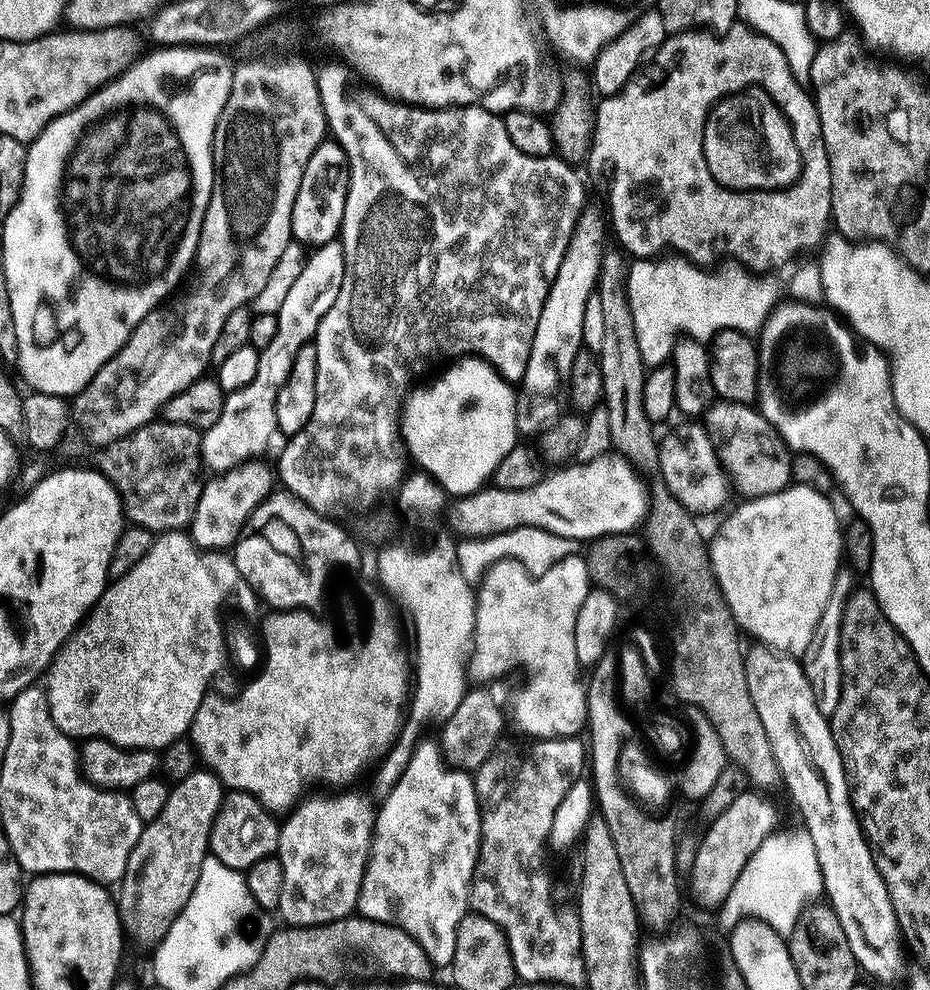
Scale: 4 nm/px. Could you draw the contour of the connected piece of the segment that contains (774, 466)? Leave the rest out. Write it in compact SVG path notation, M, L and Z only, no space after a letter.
M717 399L704 413L702 423L712 435L720 459L734 481L734 488L741 492L741 497L765 496L782 491L793 483L793 451L778 430L755 407L735 404L729 400Z

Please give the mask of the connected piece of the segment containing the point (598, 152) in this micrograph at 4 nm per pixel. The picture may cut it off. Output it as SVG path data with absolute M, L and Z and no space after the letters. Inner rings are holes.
M735 26L723 34L713 34L708 30L691 30L678 32L669 35L660 43L660 47L656 49L654 55L641 67L640 71L635 72L630 78L630 82L626 82L626 86L616 96L606 96L599 101L600 105L595 105L594 119L592 121L592 145L588 150L588 158L586 168L589 168L596 176L608 176L608 212L610 217L610 228L616 231L616 240L621 249L629 257L632 258L656 258L667 248L673 248L673 253L679 254L683 259L691 261L697 266L712 266L719 256L729 256L729 261L735 262L737 265L743 266L747 271L753 274L764 274L771 268L780 268L783 264L788 264L795 258L799 252L808 252L811 248L819 249L823 245L826 237L830 232L830 221L832 219L832 187L830 186L830 158L826 150L826 142L822 138L822 122L818 118L818 110L816 109L816 101L812 98L812 93L805 85L800 84L799 80L791 73L791 68L787 64L786 56L782 50L778 48L770 40L753 32L747 26ZM755 86L759 91L764 92L773 102L780 107L780 113L788 120L788 125L792 128L792 137L798 146L798 154L800 155L799 183L801 186L793 186L783 190L774 192L737 192L735 188L724 188L710 174L710 170L706 166L706 158L704 157L704 147L702 146L702 138L704 137L704 127L708 121L708 113L712 110L712 105L721 99L722 94L735 94L751 89Z

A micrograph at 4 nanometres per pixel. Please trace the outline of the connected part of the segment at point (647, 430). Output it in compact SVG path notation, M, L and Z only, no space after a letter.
M620 250L605 251L600 262L600 273L596 279L595 296L602 305L603 337L602 346L598 349L600 365L602 366L602 390L604 399L602 407L610 414L610 438L613 449L619 455L632 461L637 469L643 473L655 473L660 466L660 446L657 433L652 433L654 421L646 418L646 410L642 410L642 386L646 375L646 365L642 362L642 350L638 350L638 334L634 330L634 314L630 314L630 298L628 297L628 269L629 261L625 253Z

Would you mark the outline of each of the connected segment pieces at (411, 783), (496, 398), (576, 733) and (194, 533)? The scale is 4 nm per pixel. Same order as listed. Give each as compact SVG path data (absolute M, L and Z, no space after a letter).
M421 739L405 772L379 805L376 829L372 832L372 853L357 904L359 915L406 930L426 950L433 965L451 965L458 926L470 912L468 895L479 857L480 800L476 796L476 781L465 769L453 768L444 759L435 739Z
M460 358L445 368L448 369L433 384L428 384L425 388L416 386L409 391L398 417L398 431L415 467L431 475L449 497L463 498L485 487L493 479L499 463L518 444L518 392L517 389L512 389L515 387L509 381L503 380L492 369L491 364L479 358Z
M577 554L562 558L541 576L532 576L518 560L502 560L494 564L484 579L478 584L476 592L477 620L475 648L472 651L470 672L474 677L488 680L500 676L511 668L525 668L532 672L528 685L516 696L516 720L525 737L538 740L559 740L561 736L579 737L588 723L588 690L585 677L574 650L574 618L586 594L590 591L588 561Z
M249 461L231 471L203 481L196 513L190 525L192 540L201 550L224 552L231 549L244 534L252 512L274 491L274 472L264 462Z

